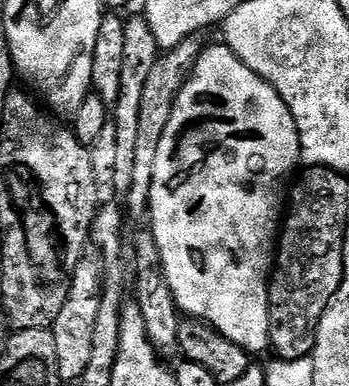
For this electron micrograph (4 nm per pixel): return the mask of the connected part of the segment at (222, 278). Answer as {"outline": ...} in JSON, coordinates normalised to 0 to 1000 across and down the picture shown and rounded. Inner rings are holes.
{"outline":[[[622,109],[619,117],[587,122],[550,192],[521,223],[510,254],[499,264],[499,285],[487,295],[487,316],[476,316],[476,347],[464,347],[464,368],[453,368],[453,409],[441,420],[441,461],[430,482],[430,503],[418,531],[421,547],[436,547],[430,588],[453,627],[453,648],[464,663],[470,718],[504,775],[504,793],[530,821],[579,829],[607,850],[622,850],[659,886],[693,896],[716,917],[768,912],[768,741],[774,707],[785,692],[785,666],[797,640],[797,604],[808,588],[808,541],[819,528],[819,490],[851,443],[848,425],[862,422],[860,360],[842,306],[808,264],[808,254],[716,171],[705,171],[668,140],[653,117]]]}

